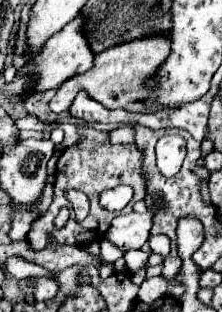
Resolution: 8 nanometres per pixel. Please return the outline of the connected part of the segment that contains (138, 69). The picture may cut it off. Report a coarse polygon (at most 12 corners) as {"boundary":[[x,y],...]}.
{"boundary":[[145,37],[95,55],[49,101],[69,111],[79,91],[107,109],[149,93],[141,83],[171,51],[169,37]]}

